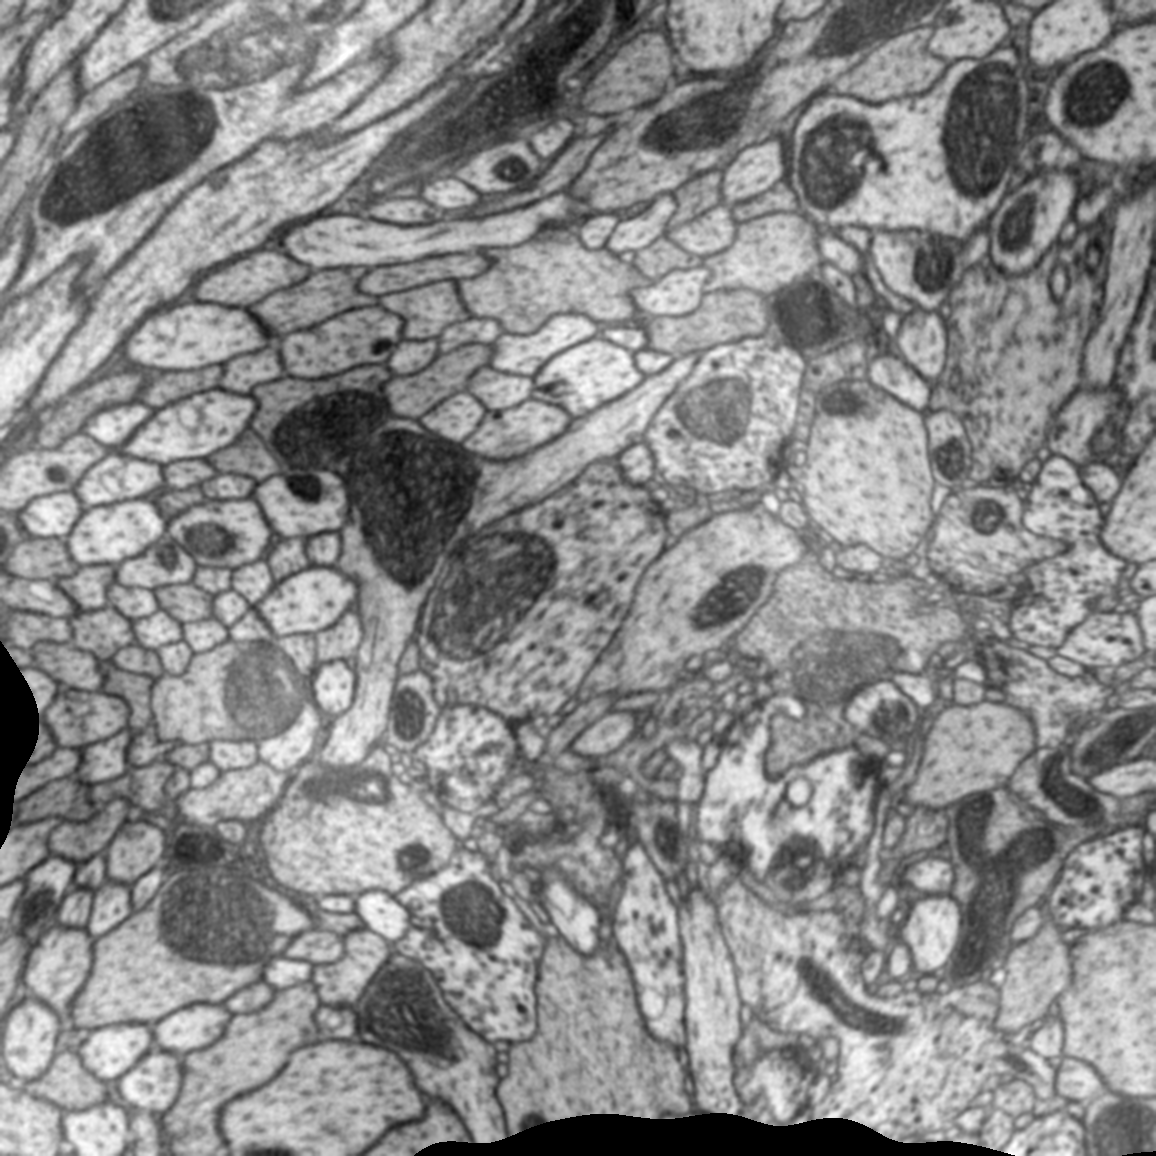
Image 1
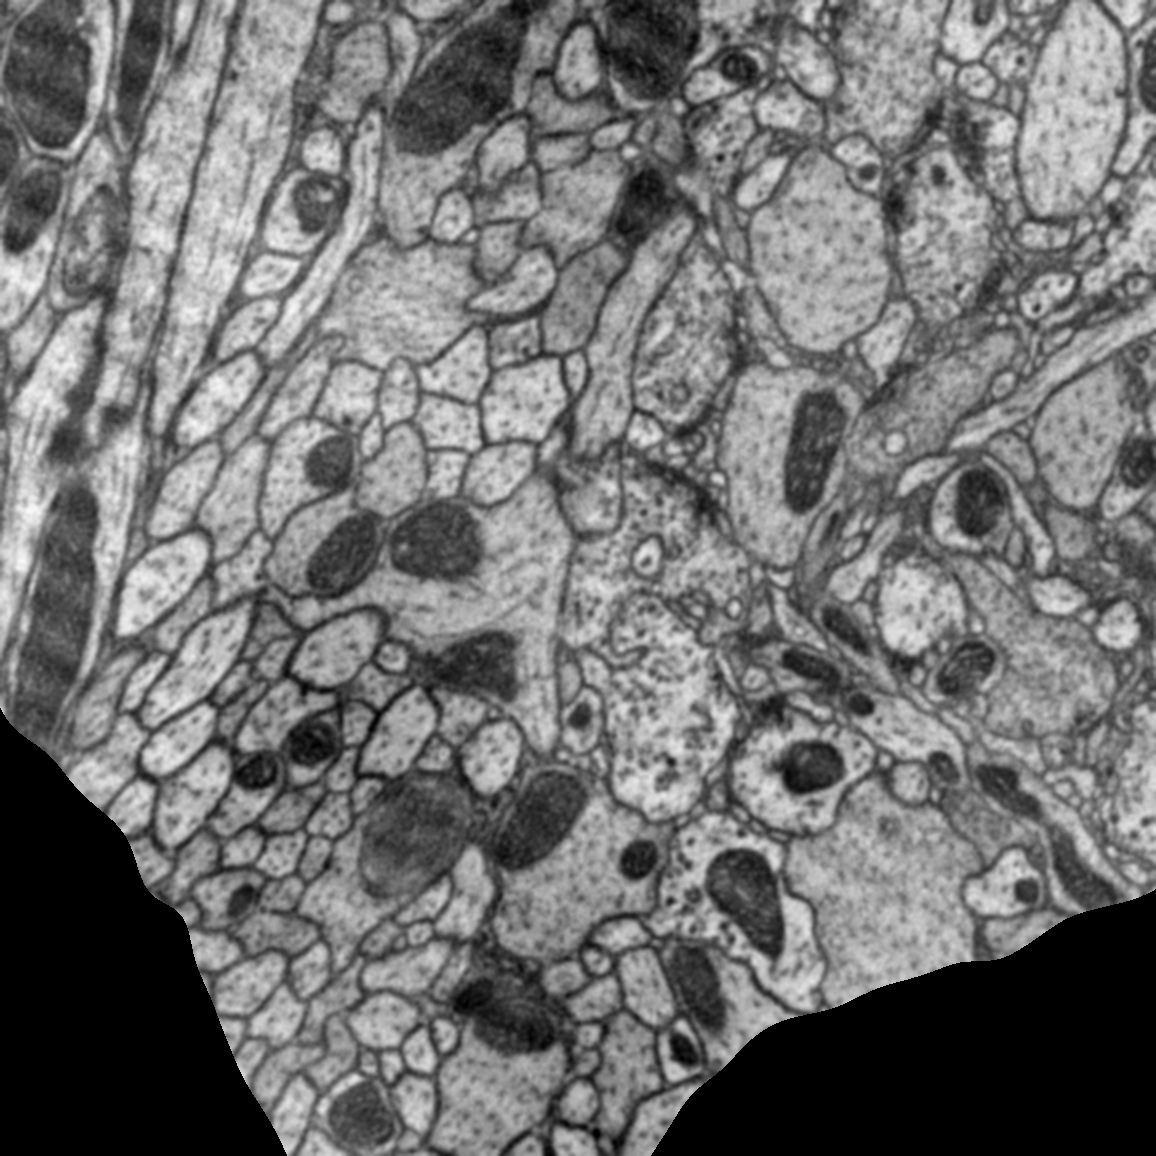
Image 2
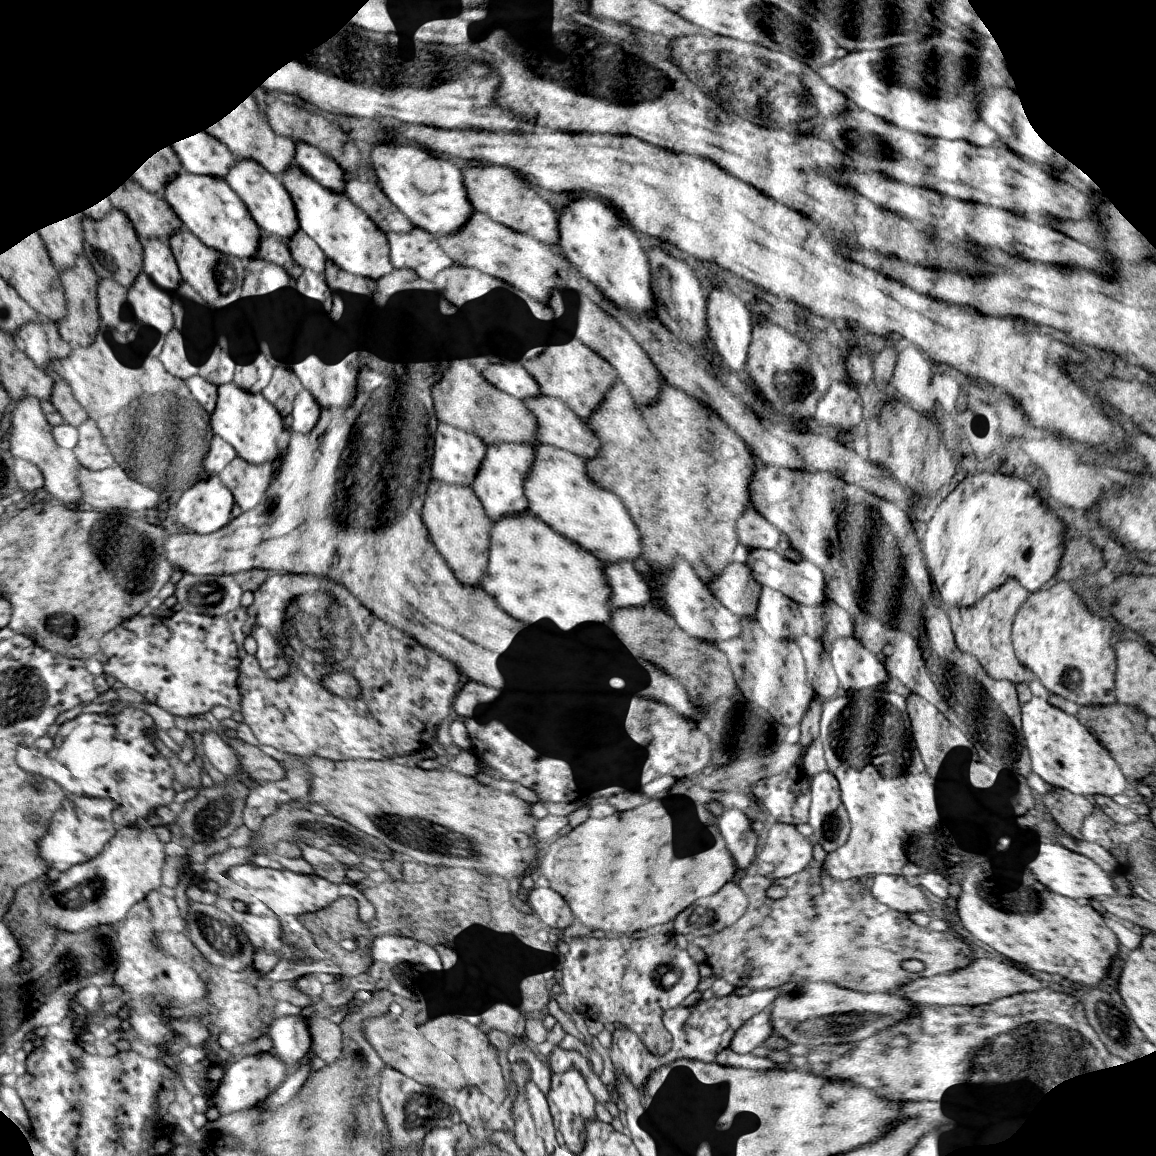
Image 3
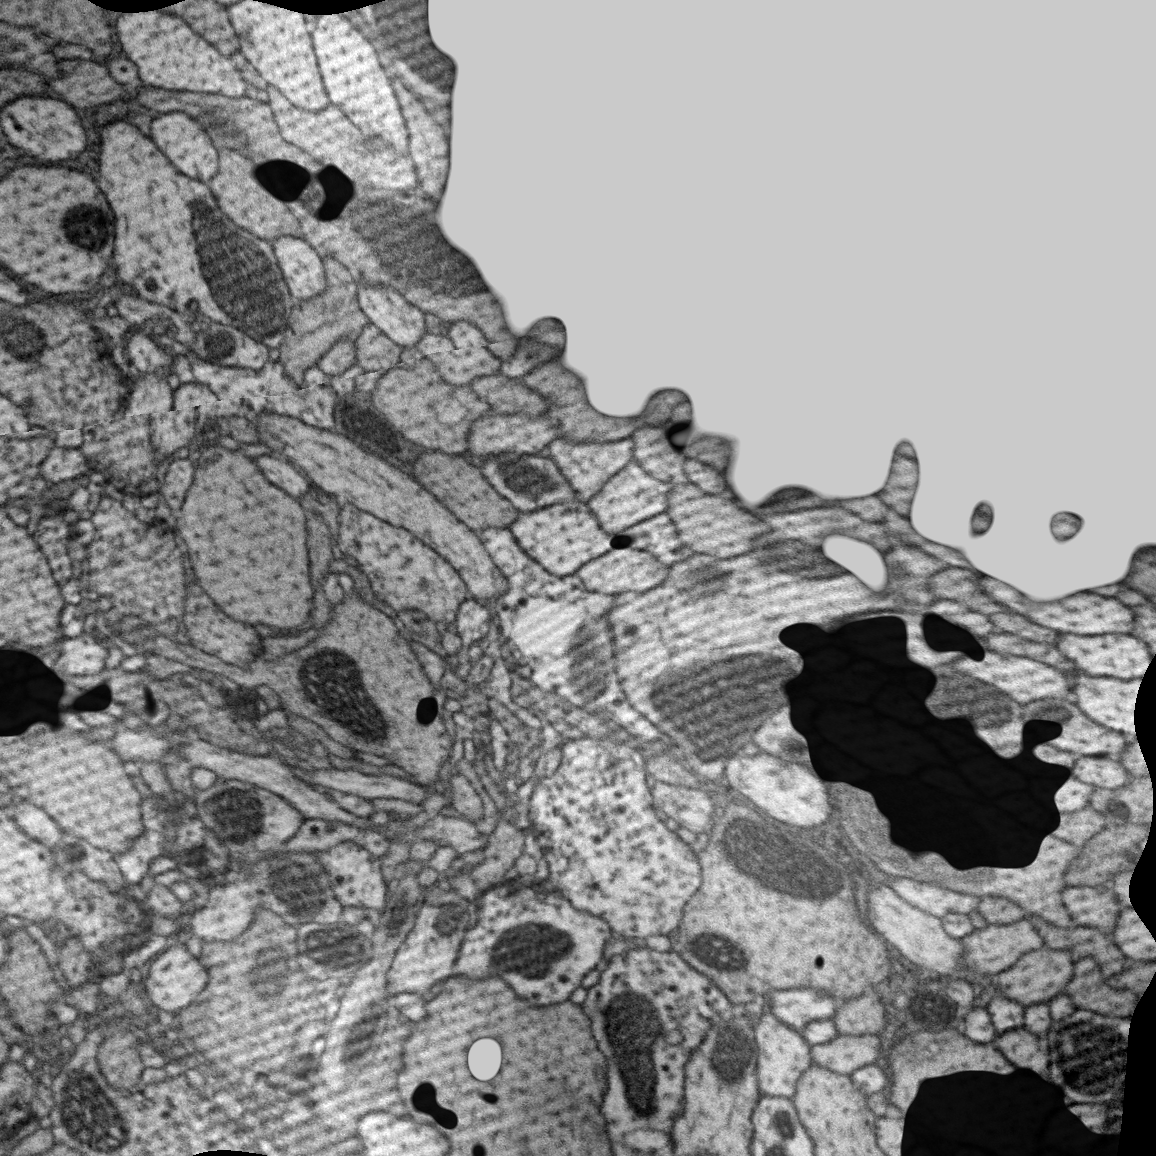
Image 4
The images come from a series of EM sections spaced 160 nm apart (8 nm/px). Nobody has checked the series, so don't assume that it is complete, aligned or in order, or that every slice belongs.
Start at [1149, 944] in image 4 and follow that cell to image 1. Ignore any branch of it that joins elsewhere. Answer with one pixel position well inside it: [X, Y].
[108, 759]

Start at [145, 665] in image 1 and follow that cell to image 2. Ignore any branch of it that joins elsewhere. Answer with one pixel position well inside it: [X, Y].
[279, 896]

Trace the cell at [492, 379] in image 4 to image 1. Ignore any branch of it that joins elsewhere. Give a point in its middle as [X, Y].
[661, 257]

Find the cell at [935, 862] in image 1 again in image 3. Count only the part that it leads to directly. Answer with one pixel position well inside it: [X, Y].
[289, 1035]

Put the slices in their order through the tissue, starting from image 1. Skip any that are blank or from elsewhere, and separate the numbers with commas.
1, 3, 2, 4

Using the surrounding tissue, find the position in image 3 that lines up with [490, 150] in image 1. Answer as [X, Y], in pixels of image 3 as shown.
[801, 368]

